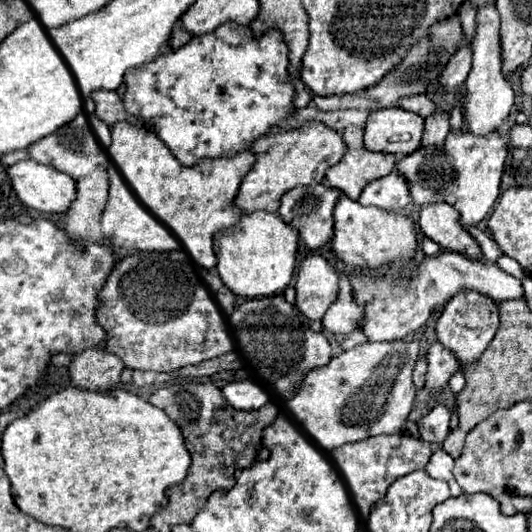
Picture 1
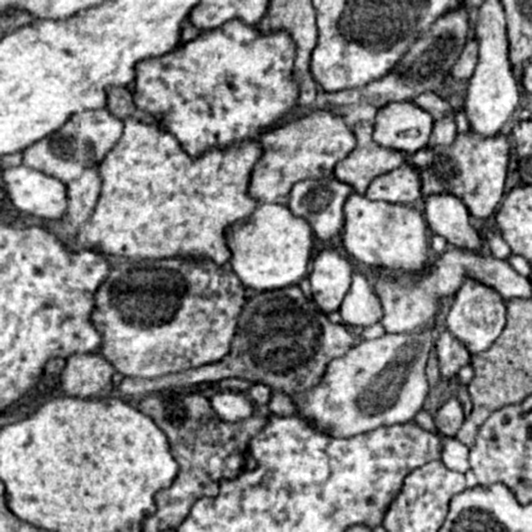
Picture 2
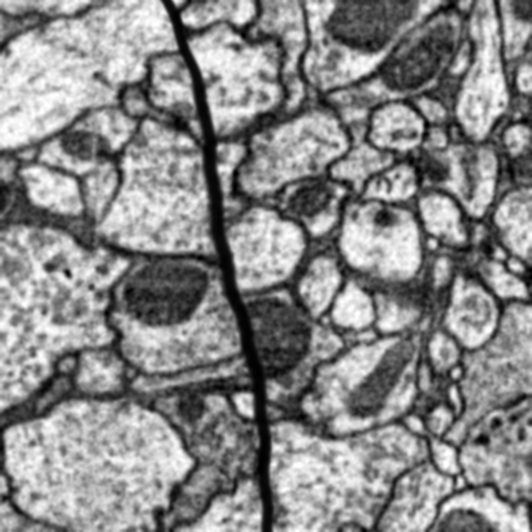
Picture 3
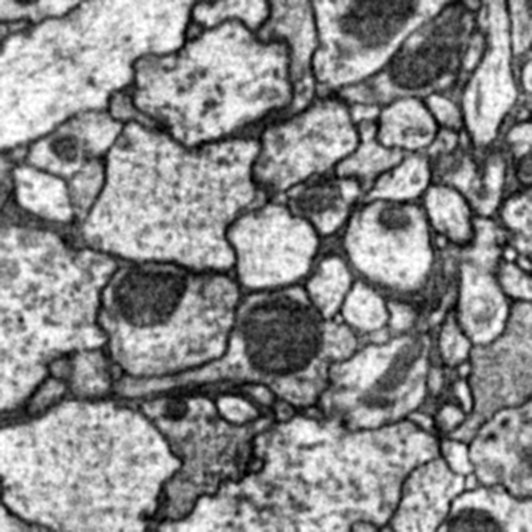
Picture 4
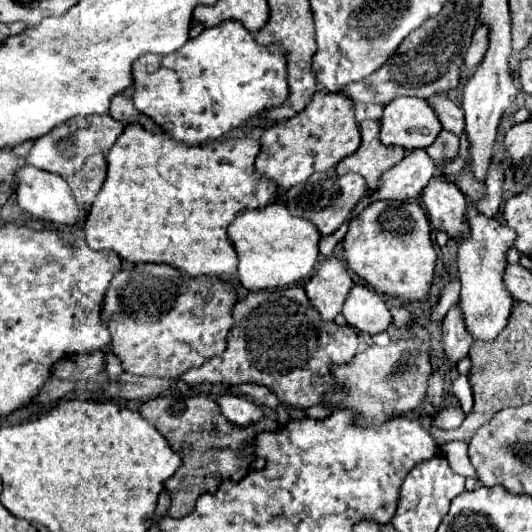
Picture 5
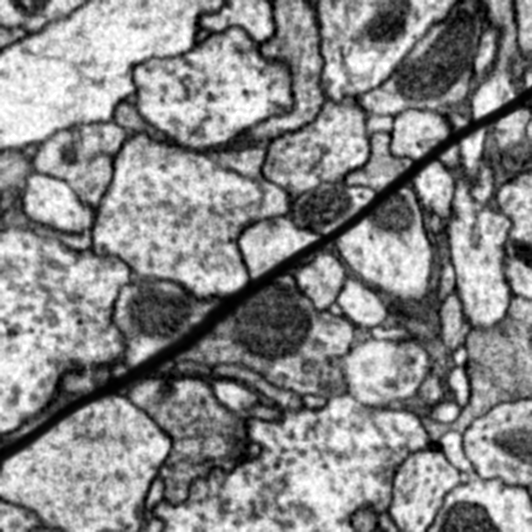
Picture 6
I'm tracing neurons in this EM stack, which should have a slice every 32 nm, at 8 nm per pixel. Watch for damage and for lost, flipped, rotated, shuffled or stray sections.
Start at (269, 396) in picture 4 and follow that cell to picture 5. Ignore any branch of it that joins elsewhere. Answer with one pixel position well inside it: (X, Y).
(258, 392)

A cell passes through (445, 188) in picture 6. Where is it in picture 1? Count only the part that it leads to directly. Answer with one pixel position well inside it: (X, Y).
(441, 223)

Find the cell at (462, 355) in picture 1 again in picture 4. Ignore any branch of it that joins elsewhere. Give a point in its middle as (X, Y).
(482, 309)

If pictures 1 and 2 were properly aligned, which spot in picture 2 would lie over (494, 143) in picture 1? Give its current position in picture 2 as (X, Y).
(499, 140)

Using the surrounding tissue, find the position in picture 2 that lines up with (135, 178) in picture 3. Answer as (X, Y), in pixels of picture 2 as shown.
(118, 182)

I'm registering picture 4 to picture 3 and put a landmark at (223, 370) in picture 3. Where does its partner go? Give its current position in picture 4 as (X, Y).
(206, 374)

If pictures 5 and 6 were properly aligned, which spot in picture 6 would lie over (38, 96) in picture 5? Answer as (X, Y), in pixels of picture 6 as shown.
(41, 101)

